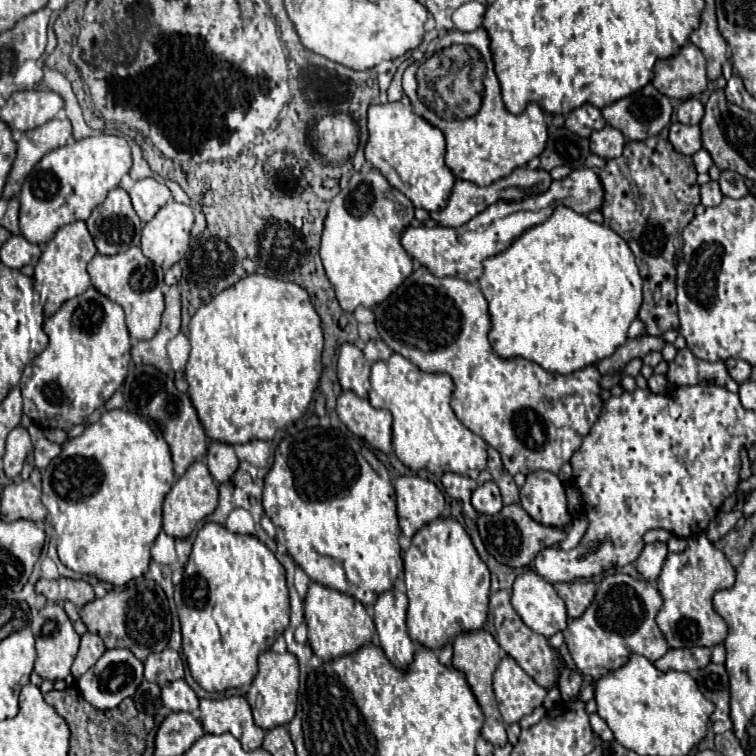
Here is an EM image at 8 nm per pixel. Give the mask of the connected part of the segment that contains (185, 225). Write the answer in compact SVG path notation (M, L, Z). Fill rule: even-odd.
M168 200L142 230L144 256L162 270L172 268L188 250L192 224L192 208L176 200Z

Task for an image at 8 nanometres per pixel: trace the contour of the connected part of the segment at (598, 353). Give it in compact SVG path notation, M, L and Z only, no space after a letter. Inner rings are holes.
M558 206L556 210L554 210L554 214L546 220L546 222L542 222L542 224L538 224L538 226L534 226L534 228L530 228L530 230L526 230L520 238L516 238L514 242L512 242L512 246L508 248L508 250L504 250L502 254L496 254L496 256L492 256L492 258L488 258L486 262L484 262L484 274L482 274L482 278L478 280L478 286L480 286L480 290L482 290L482 294L484 294L484 298L486 298L486 302L488 302L488 308L490 308L490 316L492 316L492 330L490 330L490 344L492 344L492 348L494 348L494 352L498 354L498 356L502 356L502 358L514 358L514 356L522 356L522 358L526 358L526 360L532 360L532 362L536 362L536 364L540 364L544 370L548 370L548 372L558 372L558 374L570 374L570 372L574 372L574 370L580 370L580 368L586 368L586 366L590 366L590 364L596 364L598 360L602 360L602 358L608 358L620 344L624 344L624 340L628 338L626 336L626 332L628 332L628 326L630 326L630 322L638 316L638 310L640 310L640 306L642 306L642 278L640 278L640 274L638 274L638 266L636 266L636 262L634 262L634 256L632 256L632 252L630 252L630 248L628 248L628 244L616 234L616 232L612 232L608 226L602 226L602 224L596 224L596 222L592 222L592 220L588 220L584 214L578 214L578 212L574 212L572 208L566 208L566 206Z

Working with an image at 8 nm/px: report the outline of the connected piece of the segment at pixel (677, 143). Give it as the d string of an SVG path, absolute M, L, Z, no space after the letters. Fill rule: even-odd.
M674 122L670 126L670 144L676 148L680 154L696 154L702 148L702 134L698 126L686 126L680 122Z

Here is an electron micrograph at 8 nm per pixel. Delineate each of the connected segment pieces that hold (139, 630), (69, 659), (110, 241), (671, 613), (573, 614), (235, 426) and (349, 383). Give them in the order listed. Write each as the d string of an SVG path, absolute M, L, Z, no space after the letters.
M136 578L122 590L110 590L104 598L94 598L80 610L80 618L88 632L104 640L106 648L128 648L138 660L146 660L152 652L162 652L168 646L172 628L164 590L146 578Z
M46 604L46 608L42 608L34 620L32 620L32 632L36 638L36 664L34 664L34 672L42 678L42 680L68 680L70 676L70 666L74 662L74 656L78 652L78 644L80 644L80 636L76 634L76 630L72 628L72 622L68 620L66 612L62 610L60 604Z
M112 188L106 200L86 220L100 254L112 256L132 246L140 246L142 220L136 216L130 196L122 188Z
M706 534L694 536L688 540L686 550L666 556L662 572L658 576L658 590L664 598L664 604L656 616L656 624L662 630L670 648L688 648L688 646L714 646L724 642L728 626L722 616L712 606L712 596L718 590L732 588L736 570L726 560L726 556L712 546Z
M584 580L558 582L554 588L556 588L558 596L564 600L570 618L578 618L590 606L590 602L594 600L594 594L596 594L596 584L590 580L588 582L584 582Z
M260 274L246 276L236 286L214 296L208 304L202 304L192 316L188 330L188 394L208 438L224 440L230 446L246 444L254 438L272 440L278 430L302 418L320 380L320 354L324 346L320 318L304 288Z
M342 344L338 354L338 380L342 390L352 390L360 398L368 398L370 390L370 362L354 344Z

